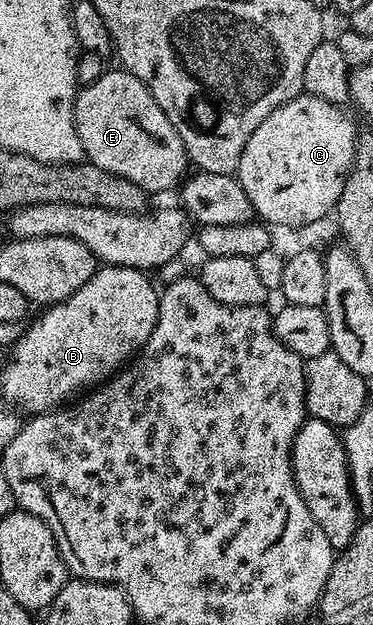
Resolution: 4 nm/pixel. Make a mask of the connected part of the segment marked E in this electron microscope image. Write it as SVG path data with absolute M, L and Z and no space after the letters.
M122 67L114 68L76 92L75 126L84 158L113 175L121 175L121 179L129 179L129 183L137 183L148 195L174 190L189 173L185 143L169 123L169 115L157 107L157 99L149 95L145 83Z

